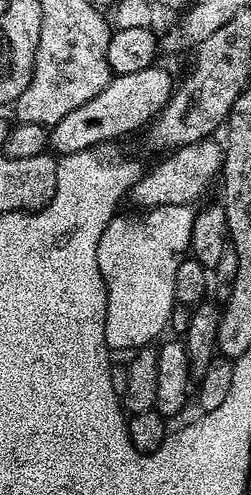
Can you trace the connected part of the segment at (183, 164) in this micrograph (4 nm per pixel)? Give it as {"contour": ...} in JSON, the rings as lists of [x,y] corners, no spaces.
{"contour":[[[215,139],[199,140],[190,146],[175,149],[165,160],[153,166],[152,172],[145,171],[130,193],[130,200],[141,204],[144,210],[158,206],[178,206],[192,204],[211,186],[217,183],[220,167],[224,164],[224,149]]]}

